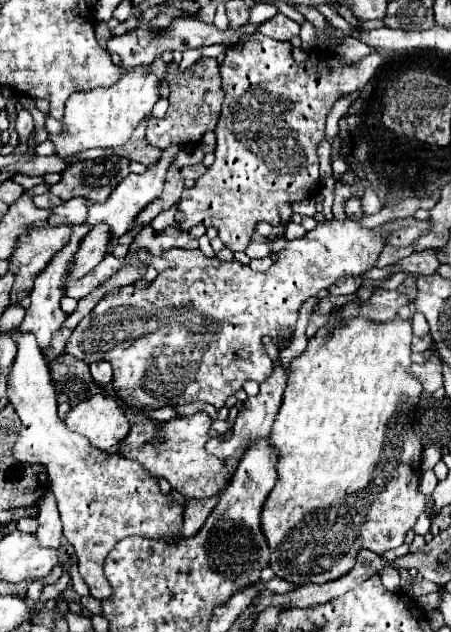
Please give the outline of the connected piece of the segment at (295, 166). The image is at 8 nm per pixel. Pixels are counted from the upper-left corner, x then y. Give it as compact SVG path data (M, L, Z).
M254 33L242 47L232 47L226 51L226 59L220 65L222 87L226 91L224 107L220 123L214 133L218 139L214 165L196 181L192 189L186 189L176 209L184 213L182 221L176 221L174 227L188 231L194 225L216 227L218 237L226 243L230 251L244 251L252 237L256 235L256 225L260 221L276 227L280 223L278 205L280 203L296 203L318 191L320 175L318 175L318 143L324 135L324 121L332 105L346 93L356 91L368 79L375 77L376 72L385 63L380 53L370 53L354 63L342 63L328 49L314 49L308 53L304 63L296 63L292 59L292 45L282 43L278 39L266 37L262 33Z

